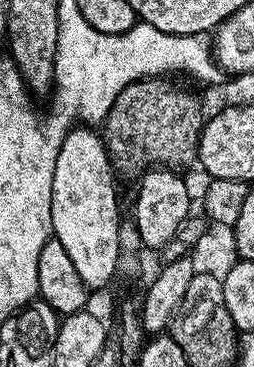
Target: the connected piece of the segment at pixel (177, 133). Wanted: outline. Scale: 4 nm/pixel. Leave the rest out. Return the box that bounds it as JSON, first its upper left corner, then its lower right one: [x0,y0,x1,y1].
[104,77,202,179]

